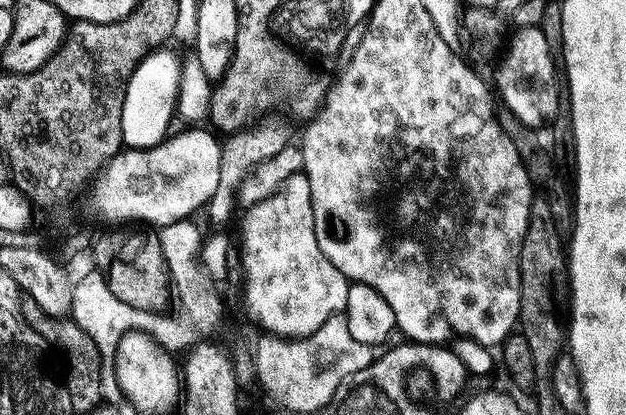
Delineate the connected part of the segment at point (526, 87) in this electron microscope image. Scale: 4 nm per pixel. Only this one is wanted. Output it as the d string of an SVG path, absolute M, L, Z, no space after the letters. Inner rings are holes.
M540 27L521 28L514 34L513 41L511 40L512 36L500 57L502 60L497 68L495 92L500 103L502 100L501 104L513 112L519 123L537 130L540 129L540 124L548 125L559 111L557 105L559 68L551 58L551 50L547 50L547 38L543 38Z

